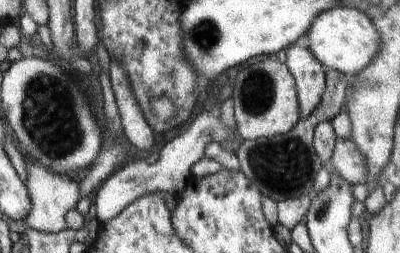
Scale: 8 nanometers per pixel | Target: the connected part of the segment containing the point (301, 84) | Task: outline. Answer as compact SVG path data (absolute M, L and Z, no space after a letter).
M295 44L285 51L286 65L296 83L300 119L305 119L317 109L325 93L324 66L313 57L307 47Z

